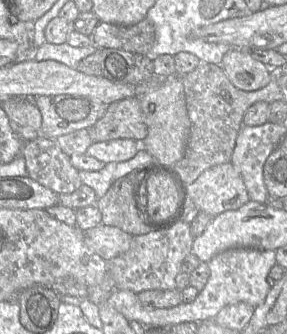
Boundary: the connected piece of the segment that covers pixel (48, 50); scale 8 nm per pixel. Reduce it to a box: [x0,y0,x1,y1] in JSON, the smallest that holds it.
[33,42,98,70]

